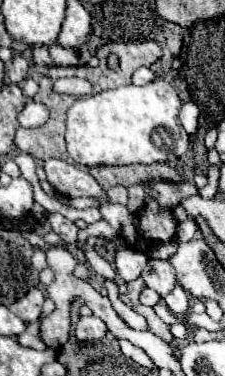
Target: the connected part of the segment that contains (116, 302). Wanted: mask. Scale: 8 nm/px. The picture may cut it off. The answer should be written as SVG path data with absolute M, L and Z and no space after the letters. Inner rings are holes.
M105 281L105 289L109 291L109 301L111 301L111 305L113 305L113 309L117 311L117 315L129 325L129 327L133 327L133 329L139 329L139 331L145 331L147 329L147 323L145 323L145 319L139 315L139 313L135 313L131 307L127 307L121 299L119 299L119 293L117 293L117 285L113 283L113 281Z

